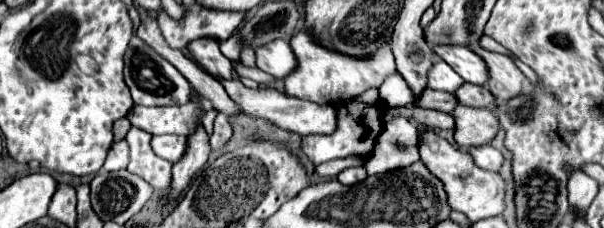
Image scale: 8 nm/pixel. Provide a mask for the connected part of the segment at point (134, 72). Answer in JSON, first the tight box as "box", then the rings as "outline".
{"box":[125,36,191,106],"outline":[[[133,36],[129,50],[125,54],[125,82],[131,90],[131,98],[141,106],[171,106],[171,104],[187,104],[191,100],[191,84],[187,78],[161,54],[157,54],[151,46],[145,46],[143,40]]]}

